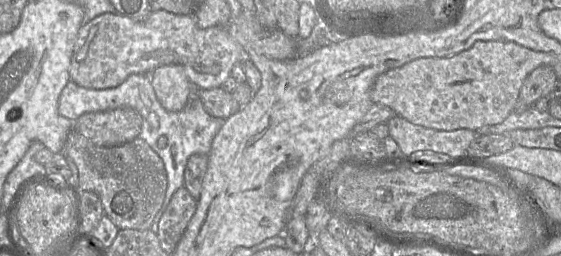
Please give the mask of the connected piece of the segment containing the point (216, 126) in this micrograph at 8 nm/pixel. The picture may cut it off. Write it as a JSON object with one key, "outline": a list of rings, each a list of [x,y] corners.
{"outline":[[[146,73],[132,74],[121,85],[100,90],[82,88],[70,81],[61,93],[58,111],[61,116],[74,123],[83,114],[118,108],[131,108],[141,115],[142,129],[139,138],[157,153],[165,166],[167,173],[166,195],[150,227],[157,234],[160,218],[172,196],[184,186],[184,171],[189,157],[193,154],[209,154],[213,140],[226,119],[211,116],[194,93],[193,99],[180,112],[165,110],[155,95],[150,74]]]}

